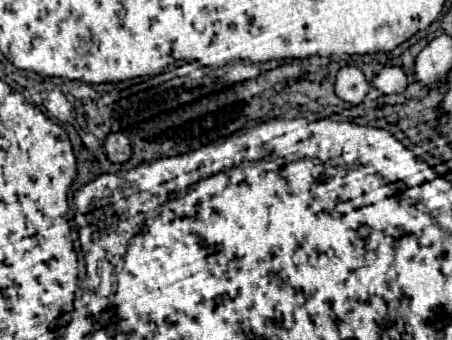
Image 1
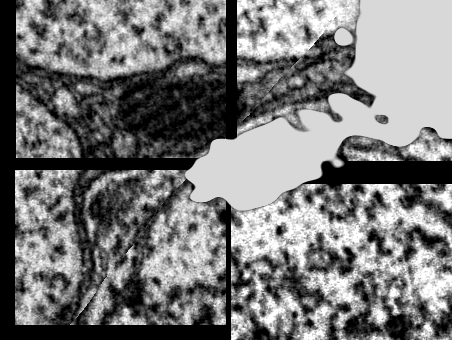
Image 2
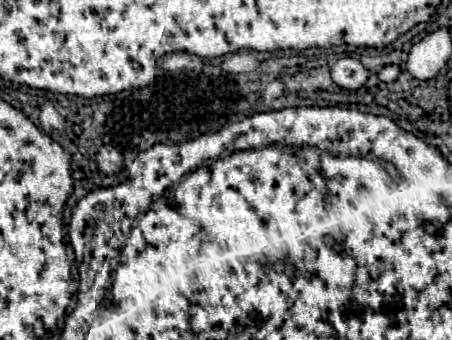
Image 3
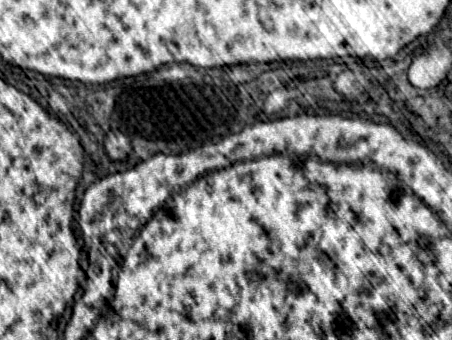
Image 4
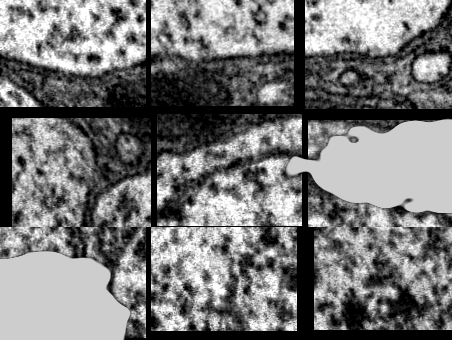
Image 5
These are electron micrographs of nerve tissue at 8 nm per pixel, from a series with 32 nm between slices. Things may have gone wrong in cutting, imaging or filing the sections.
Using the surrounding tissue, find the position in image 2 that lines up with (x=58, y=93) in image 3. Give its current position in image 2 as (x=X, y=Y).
(x=72, y=76)

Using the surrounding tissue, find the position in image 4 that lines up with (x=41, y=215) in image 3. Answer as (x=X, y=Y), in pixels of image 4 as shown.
(x=49, y=201)

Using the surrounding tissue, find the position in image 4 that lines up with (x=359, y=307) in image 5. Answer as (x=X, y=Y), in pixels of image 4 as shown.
(x=347, y=318)

